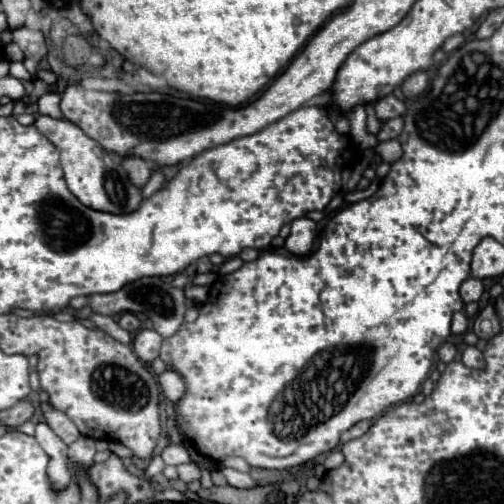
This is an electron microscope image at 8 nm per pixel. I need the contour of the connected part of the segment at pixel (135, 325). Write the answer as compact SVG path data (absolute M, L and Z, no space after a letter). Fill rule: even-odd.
M123 313L121 319L119 319L119 325L121 325L123 329L127 329L129 333L135 333L135 331L139 331L141 321L139 321L133 313Z

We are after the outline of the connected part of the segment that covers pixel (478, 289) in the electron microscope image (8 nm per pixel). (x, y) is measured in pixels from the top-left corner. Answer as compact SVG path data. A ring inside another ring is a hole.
M469 277L469 279L461 285L459 293L461 293L461 299L463 299L465 303L479 301L481 295L483 295L483 281L481 281L481 279L475 279L475 277Z

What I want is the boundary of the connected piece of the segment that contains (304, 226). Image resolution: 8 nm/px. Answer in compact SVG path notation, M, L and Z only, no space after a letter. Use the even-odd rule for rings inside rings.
M299 217L291 223L291 235L285 241L285 247L295 255L305 255L315 239L315 221L309 217Z

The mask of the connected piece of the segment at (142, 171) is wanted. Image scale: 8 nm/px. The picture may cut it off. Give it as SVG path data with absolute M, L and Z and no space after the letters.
M127 157L127 159L123 159L123 167L131 175L131 181L135 183L135 187L143 187L147 183L147 179L151 177L151 167L143 159Z

